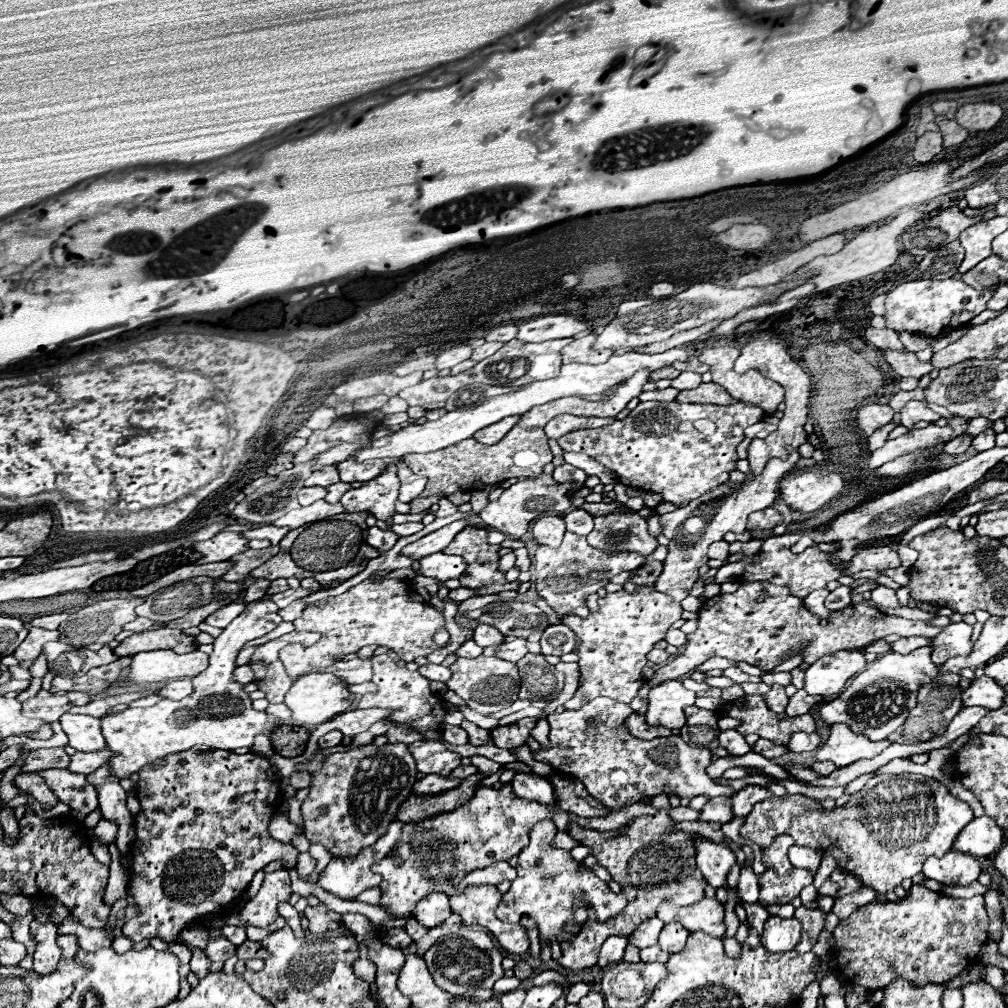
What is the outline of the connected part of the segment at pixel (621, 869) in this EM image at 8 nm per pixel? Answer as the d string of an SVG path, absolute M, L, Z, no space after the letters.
M662 793L662 795L652 797L650 805L658 809L654 815L634 817L626 827L622 827L618 831L600 833L594 829L580 827L574 821L568 821L568 833L572 833L572 837L576 837L582 845L592 847L592 855L598 859L598 865L602 865L610 871L612 879L622 887L622 893L626 895L628 905L622 913L618 913L616 917L612 917L610 921L604 921L604 923L600 923L596 919L596 915L592 913L592 909L588 909L588 921L582 927L580 935L572 937L572 941L566 941L562 945L562 957L558 959L560 967L576 971L576 969L586 969L586 967L596 965L600 947L608 937L612 937L612 935L630 937L632 931L644 919L650 919L656 915L656 907L662 901L672 901L672 903L684 907L684 905L692 905L692 903L704 899L706 881L694 863L696 847L692 845L690 835L686 835L684 831L672 829L674 819L668 813L670 811L668 795Z

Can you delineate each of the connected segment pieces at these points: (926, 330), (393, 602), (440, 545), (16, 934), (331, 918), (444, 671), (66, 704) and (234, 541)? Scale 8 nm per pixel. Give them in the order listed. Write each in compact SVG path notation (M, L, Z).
M956 277L946 279L946 281L916 279L916 281L908 281L894 287L886 295L884 319L886 319L886 327L894 329L896 333L908 331L908 333L926 335L926 337L938 337L944 331L968 325L972 317L980 315L986 309L986 303L990 297L992 297L990 289L976 291L964 285L964 281Z
M366 579L338 597L328 597L306 605L302 617L294 621L294 627L298 631L318 631L322 633L322 639L312 647L298 643L284 647L280 651L280 661L284 663L286 673L294 679L308 671L326 669L334 661L340 661L372 643L392 649L404 663L436 651L438 645L432 641L432 637L440 627L444 627L444 615L428 603L410 601L412 591L414 587L410 581L384 579L374 583Z
M462 519L462 521L454 521L454 523L446 525L446 527L442 527L442 529L426 535L426 537L422 537L422 539L406 545L406 547L400 551L400 555L408 557L408 559L412 559L412 561L418 561L418 559L422 559L422 557L426 557L426 555L444 551L446 545L456 537L456 533L460 533L460 529L464 529L466 525L468 525L468 521L464 521L464 519Z
M32 913L26 915L26 917L16 917L16 925L12 927L12 937L14 937L14 940L16 941L24 943L24 945L26 945L27 954L33 956L36 942L32 939L30 933L30 921L32 921L32 919L34 919Z
M318 905L318 907L306 907L304 915L310 921L310 931L312 933L326 933L326 931L336 931L342 923L342 915L330 911L326 905Z
M432 663L420 667L418 673L424 675L424 677L428 677L430 681L442 681L442 683L446 683L450 679L450 675L452 675L448 667L444 667L444 665L432 665Z
M66 693L66 695L50 695L50 697L32 697L22 703L22 713L30 719L40 719L46 723L54 723L62 713L70 711L74 705L86 705L90 701L88 693Z
M222 531L216 537L208 541L194 543L194 549L202 553L198 563L216 563L216 561L228 561L234 555L248 549L248 539L244 539L240 533Z

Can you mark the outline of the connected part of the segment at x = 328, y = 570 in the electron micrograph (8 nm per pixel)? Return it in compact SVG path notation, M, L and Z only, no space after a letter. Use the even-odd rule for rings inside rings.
M342 513L326 521L318 521L306 527L300 527L296 531L290 531L282 541L280 541L280 553L274 555L270 561L254 569L250 575L252 577L262 577L262 579L278 579L278 577L314 577L322 585L336 585L340 581L346 581L360 573L366 563L380 553L372 549L364 541L366 533L366 517L368 513Z

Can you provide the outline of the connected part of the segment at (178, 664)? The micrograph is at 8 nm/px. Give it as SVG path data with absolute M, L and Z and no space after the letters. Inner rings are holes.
M200 649L178 655L174 651L146 651L132 657L130 675L128 675L128 687L130 689L144 689L144 687L156 687L162 681L174 681L174 679L192 679L198 673L202 673L208 665L206 653Z

